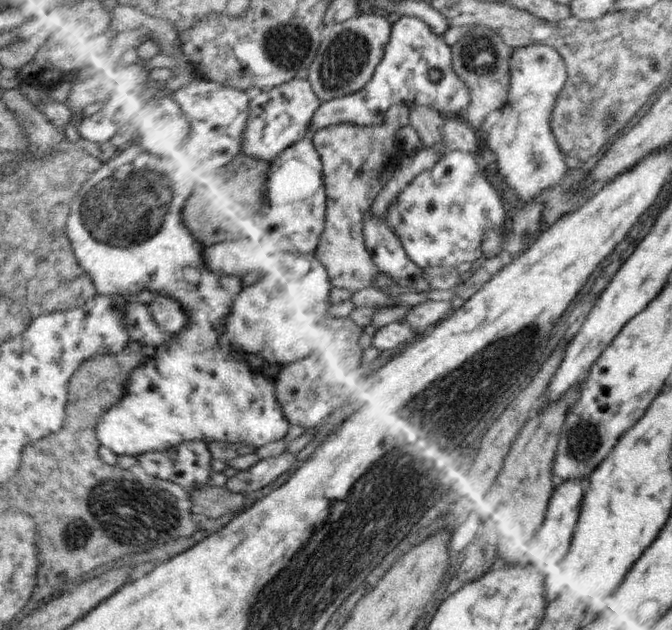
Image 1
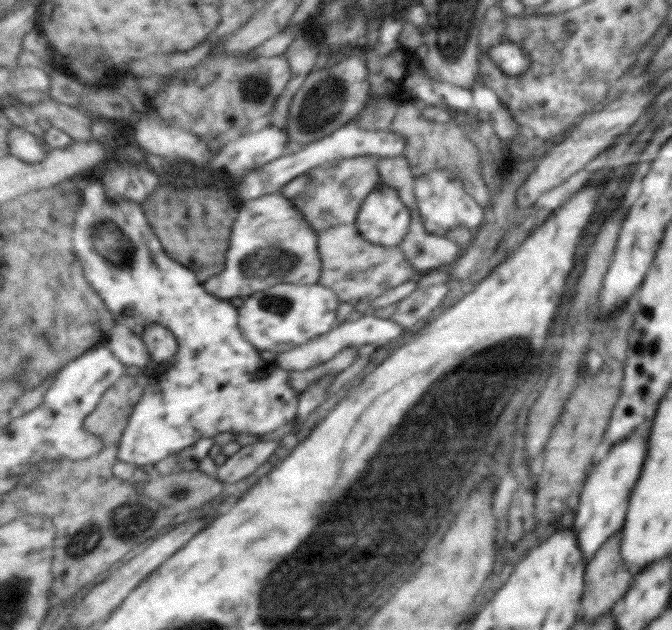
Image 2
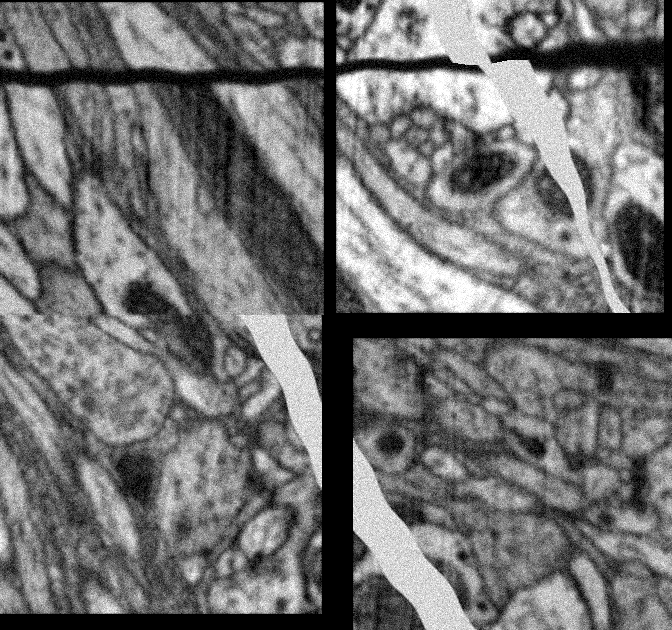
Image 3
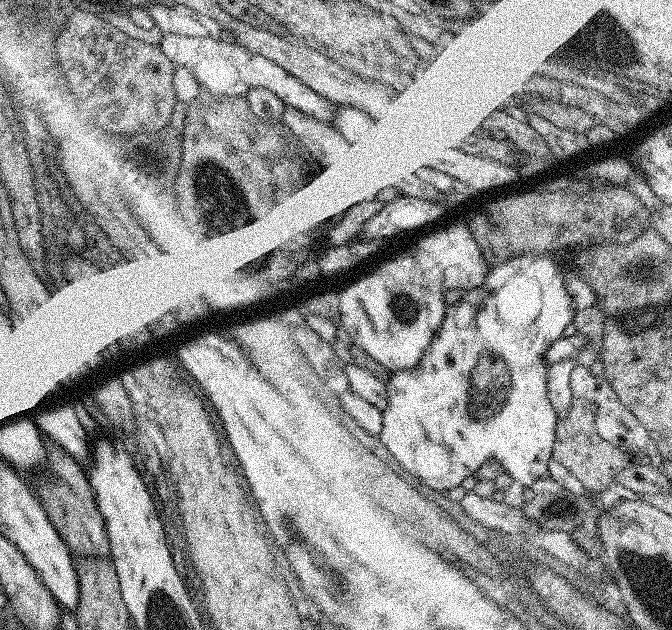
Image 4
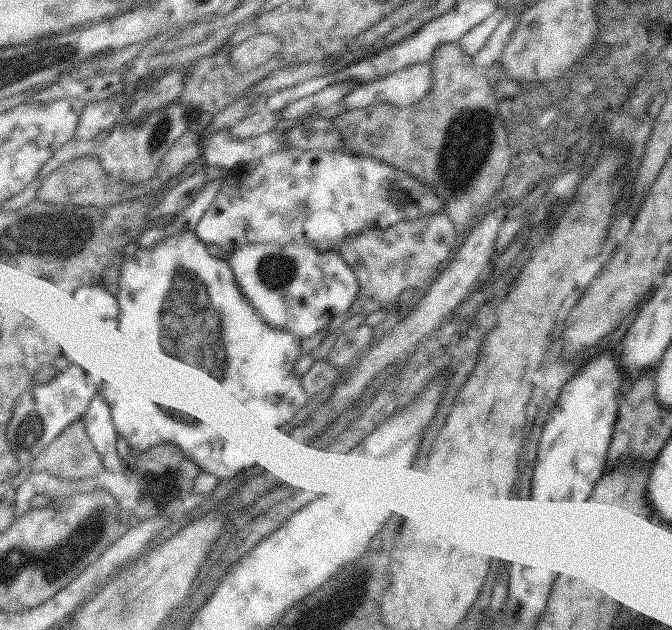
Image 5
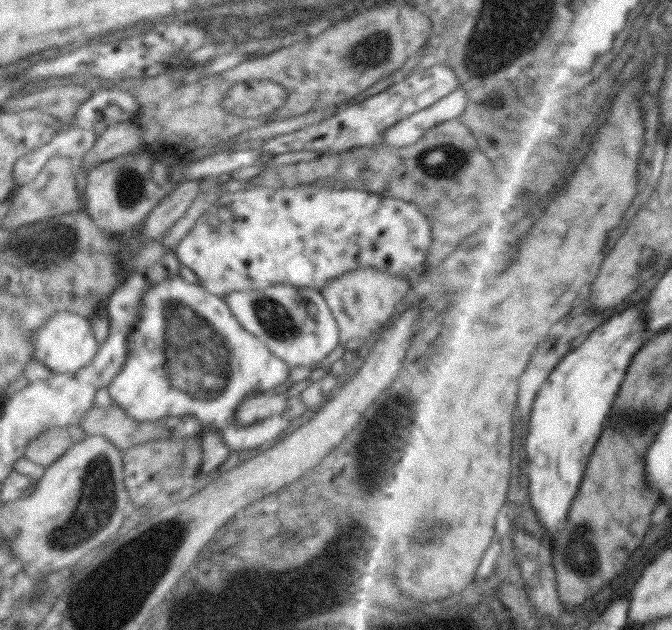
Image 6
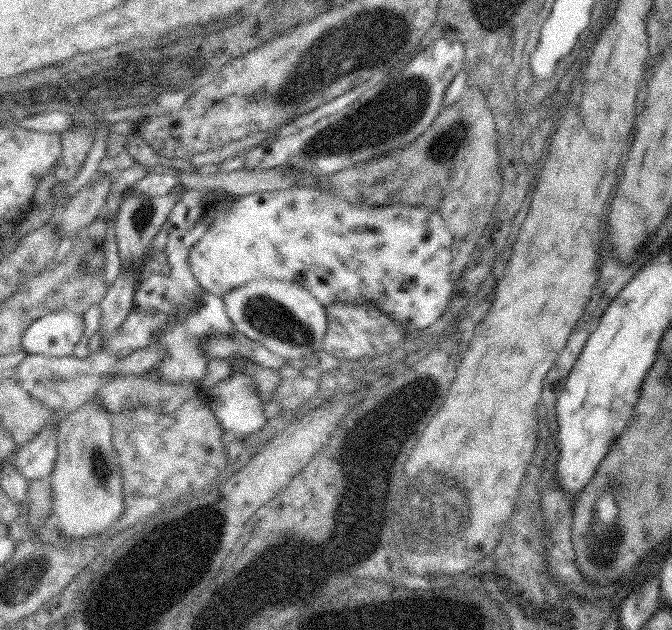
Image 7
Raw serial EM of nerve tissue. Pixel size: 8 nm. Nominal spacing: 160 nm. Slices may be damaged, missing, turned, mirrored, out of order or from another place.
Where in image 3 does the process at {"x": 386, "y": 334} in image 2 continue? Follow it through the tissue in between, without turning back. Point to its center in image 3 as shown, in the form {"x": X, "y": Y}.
{"x": 314, "y": 60}

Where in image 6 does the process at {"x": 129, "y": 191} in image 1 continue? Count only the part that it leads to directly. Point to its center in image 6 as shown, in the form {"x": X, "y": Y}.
{"x": 199, "y": 358}

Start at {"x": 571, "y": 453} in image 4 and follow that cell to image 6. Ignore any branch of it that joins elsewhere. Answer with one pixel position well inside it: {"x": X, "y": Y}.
{"x": 53, "y": 445}

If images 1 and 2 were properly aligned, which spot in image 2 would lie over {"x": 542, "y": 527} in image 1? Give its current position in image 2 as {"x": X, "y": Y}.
{"x": 588, "y": 526}

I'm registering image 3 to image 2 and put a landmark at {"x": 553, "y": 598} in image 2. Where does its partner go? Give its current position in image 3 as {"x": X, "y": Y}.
{"x": 115, "y": 280}

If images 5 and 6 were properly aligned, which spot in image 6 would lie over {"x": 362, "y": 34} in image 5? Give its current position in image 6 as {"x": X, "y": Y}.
{"x": 362, "y": 82}

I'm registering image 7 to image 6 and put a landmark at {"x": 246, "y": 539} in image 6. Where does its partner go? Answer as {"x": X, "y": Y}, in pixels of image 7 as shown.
{"x": 279, "y": 534}

